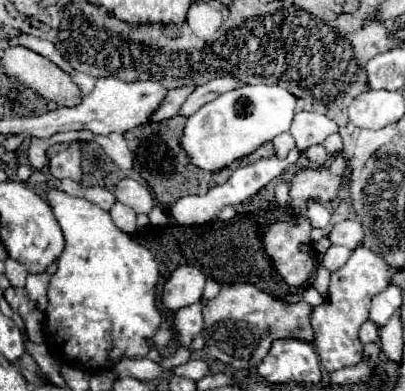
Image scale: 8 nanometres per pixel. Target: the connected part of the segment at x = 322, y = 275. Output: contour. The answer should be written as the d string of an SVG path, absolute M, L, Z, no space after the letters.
M320 266L320 270L317 270L314 280L314 288L316 288L322 296L326 296L326 294L328 294L328 284L330 284L330 272L328 272L324 266Z

